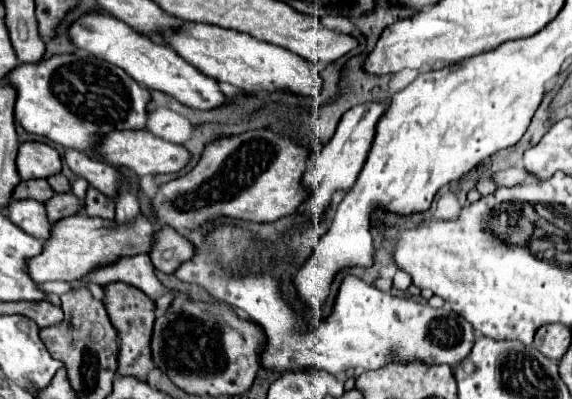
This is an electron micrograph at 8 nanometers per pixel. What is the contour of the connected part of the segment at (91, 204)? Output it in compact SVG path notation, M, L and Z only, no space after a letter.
M89 186L87 198L85 198L85 212L87 212L87 216L113 220L113 216L115 216L115 200L103 196L99 190Z

